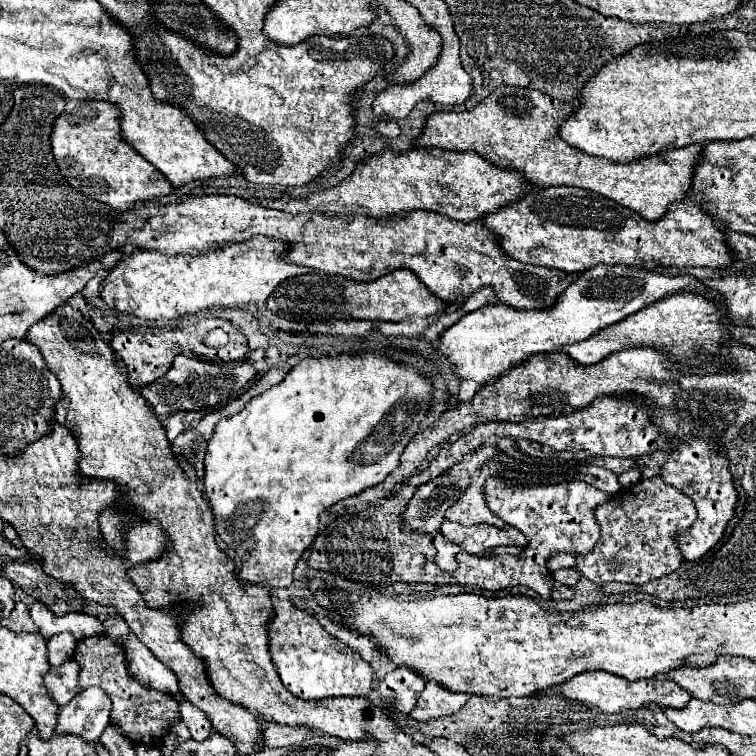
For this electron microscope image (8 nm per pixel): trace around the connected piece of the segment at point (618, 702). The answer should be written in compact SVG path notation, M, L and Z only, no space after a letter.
M590 671L590 673L580 673L578 677L572 677L570 681L554 687L554 689L546 689L542 691L544 695L556 695L556 693L564 693L568 699L576 699L588 707L594 709L602 709L604 713L620 713L622 709L642 709L648 707L650 703L658 705L658 707L670 707L670 709L682 709L686 707L686 703L692 699L692 695L682 689L678 683L674 683L672 679L660 675L654 679L646 679L646 681L628 681L628 679L618 679L618 675L610 675L606 671Z

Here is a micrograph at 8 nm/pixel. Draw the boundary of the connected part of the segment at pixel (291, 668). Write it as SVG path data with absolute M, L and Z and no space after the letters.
M274 601L274 617L270 623L270 653L284 687L294 697L368 697L368 693L372 691L372 667L348 645L326 633L312 615L296 609L288 601Z

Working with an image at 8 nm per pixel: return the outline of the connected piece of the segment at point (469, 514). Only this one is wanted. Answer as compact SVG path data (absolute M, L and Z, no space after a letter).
M464 493L460 501L456 501L448 511L446 519L458 525L478 525L478 523L498 523L498 517L492 515L486 507L484 493Z

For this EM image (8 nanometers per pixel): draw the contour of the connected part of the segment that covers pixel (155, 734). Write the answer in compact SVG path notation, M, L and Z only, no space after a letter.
M96 635L96 637L90 637L90 639L78 641L78 647L74 649L74 659L80 665L78 691L84 691L86 687L92 687L92 685L104 689L108 693L110 701L112 701L110 723L118 725L122 735L126 735L130 741L146 743L146 745L156 745L156 743L160 743L164 733L168 733L170 725L174 725L180 719L178 703L174 701L172 695L142 687L126 671L122 645L118 645L110 637Z

